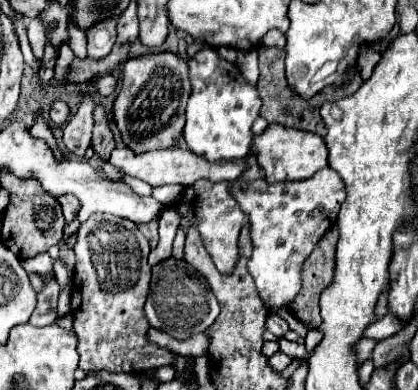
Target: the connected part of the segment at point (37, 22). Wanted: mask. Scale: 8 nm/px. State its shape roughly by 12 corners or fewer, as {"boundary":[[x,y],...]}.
{"boundary":[[39,17],[27,26],[27,36],[38,61],[47,43]]}

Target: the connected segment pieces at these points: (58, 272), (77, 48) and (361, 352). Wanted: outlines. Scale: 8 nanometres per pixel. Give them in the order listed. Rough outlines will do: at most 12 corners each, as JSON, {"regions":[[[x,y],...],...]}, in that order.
{"regions":[[[59,258],[54,262],[54,271],[60,288],[69,282],[70,272]],[[69,19],[69,45],[75,57],[87,57],[85,33]],[[361,339],[357,357],[361,363],[371,357],[377,339]]]}

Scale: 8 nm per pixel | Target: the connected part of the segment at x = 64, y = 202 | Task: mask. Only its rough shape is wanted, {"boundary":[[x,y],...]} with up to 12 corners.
{"boundary":[[63,195],[57,199],[65,213],[65,223],[79,213],[79,201],[75,195]]}

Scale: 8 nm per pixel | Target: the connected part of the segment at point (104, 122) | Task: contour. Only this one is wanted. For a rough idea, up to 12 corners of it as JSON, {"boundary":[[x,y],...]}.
{"boundary":[[95,107],[93,149],[109,159],[115,139],[105,107]]}

